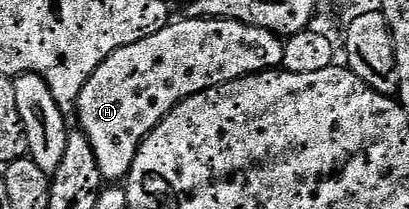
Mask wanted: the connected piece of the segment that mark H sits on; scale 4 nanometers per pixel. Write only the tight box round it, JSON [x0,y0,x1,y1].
[76,16,284,183]

